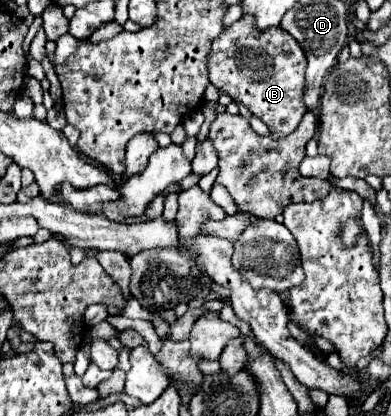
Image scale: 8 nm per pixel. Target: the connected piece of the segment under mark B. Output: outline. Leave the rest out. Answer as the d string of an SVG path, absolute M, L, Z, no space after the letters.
M241 17L229 29L221 31L221 35L213 41L213 49L209 53L209 81L233 101L241 101L255 117L259 117L271 131L273 139L281 139L297 129L301 117L307 113L301 95L305 87L305 53L297 45L297 41L283 31L281 27L271 27L267 31L257 31L251 17Z

